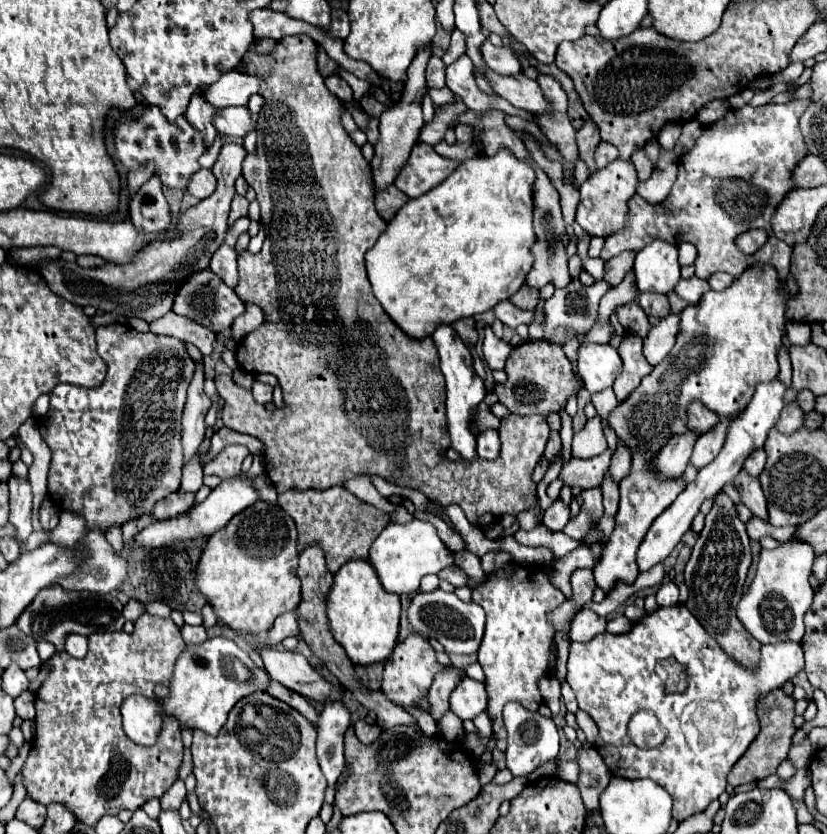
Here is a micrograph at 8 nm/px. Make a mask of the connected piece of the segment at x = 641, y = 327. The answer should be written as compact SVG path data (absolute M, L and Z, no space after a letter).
M632 301L632 303L624 303L624 305L618 305L618 309L614 309L616 315L618 315L618 321L620 325L626 329L626 333L630 335L638 335L638 337L646 337L648 331L650 331L650 321L648 321L648 315L642 311L642 307Z

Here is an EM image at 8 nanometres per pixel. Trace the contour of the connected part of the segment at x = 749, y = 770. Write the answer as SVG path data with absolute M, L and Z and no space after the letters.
M774 689L770 693L766 693L764 697L760 697L758 705L756 705L756 713L758 713L758 721L760 721L760 733L758 737L750 743L750 749L738 759L738 763L732 767L732 771L728 773L728 783L732 787L738 787L742 783L752 783L752 781L760 781L772 773L776 773L776 767L786 759L788 749L792 745L792 735L796 733L796 727L792 725L792 717L794 717L794 699L786 697L782 693L782 689Z

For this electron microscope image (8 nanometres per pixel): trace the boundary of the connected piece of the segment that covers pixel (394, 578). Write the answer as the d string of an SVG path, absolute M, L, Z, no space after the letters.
M414 519L404 525L398 525L398 523L388 525L370 545L368 561L376 569L378 579L388 593L404 595L404 593L416 593L422 577L426 577L430 573L438 573L444 567L452 565L454 557L440 541L432 523L424 523L424 521Z

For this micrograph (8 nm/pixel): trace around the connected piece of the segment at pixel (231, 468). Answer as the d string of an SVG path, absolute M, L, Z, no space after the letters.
M243 445L227 446L212 461L204 465L204 475L218 475L222 481L240 475L243 460L249 455Z

